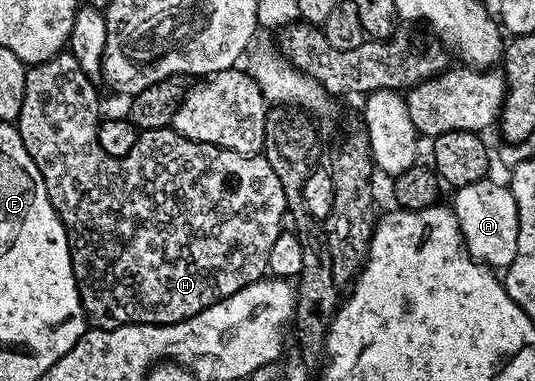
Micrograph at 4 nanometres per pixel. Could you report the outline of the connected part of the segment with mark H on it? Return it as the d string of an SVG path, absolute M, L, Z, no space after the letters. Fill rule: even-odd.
M70 51L58 53L55 57L33 65L27 69L25 91L21 111L17 118L17 128L21 135L21 143L25 143L25 151L37 163L37 171L45 179L45 187L49 199L53 203L56 215L67 229L67 242L71 248L71 270L75 276L75 285L79 289L79 302L83 304L86 320L96 329L116 329L122 325L172 325L178 321L197 315L202 309L213 303L241 291L255 281L264 280L268 272L269 251L273 251L273 239L284 228L283 213L288 212L285 191L281 187L281 179L277 179L277 171L269 167L266 156L248 155L222 149L209 143L190 141L182 137L174 128L168 127L158 132L140 132L133 151L124 157L110 157L101 151L99 142L99 97L91 86L92 78L81 71L81 63Z

